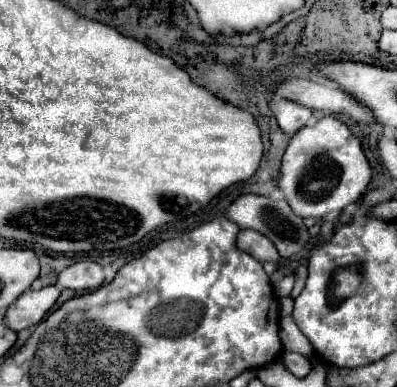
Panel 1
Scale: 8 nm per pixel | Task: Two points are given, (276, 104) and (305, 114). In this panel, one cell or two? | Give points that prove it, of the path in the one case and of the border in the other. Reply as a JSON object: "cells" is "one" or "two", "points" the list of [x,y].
{"cells":"one","points":[[290,114]]}

